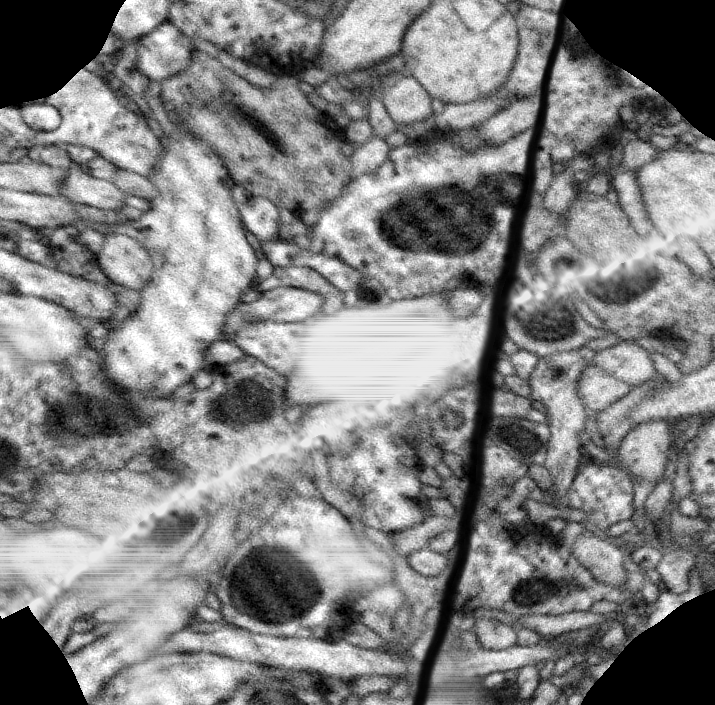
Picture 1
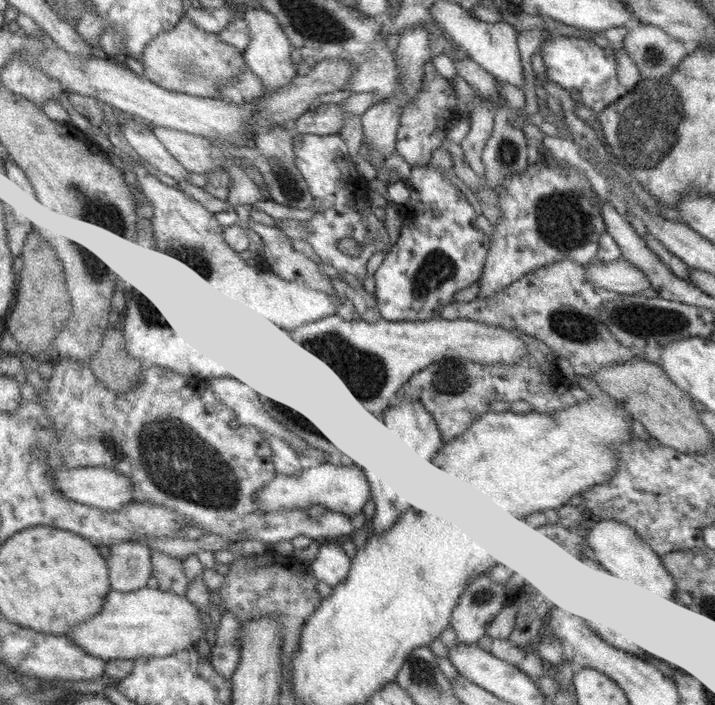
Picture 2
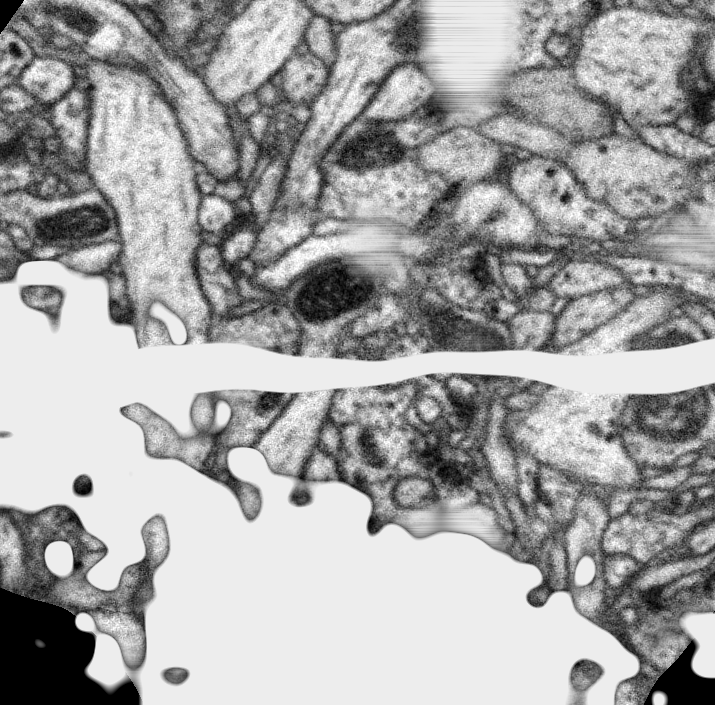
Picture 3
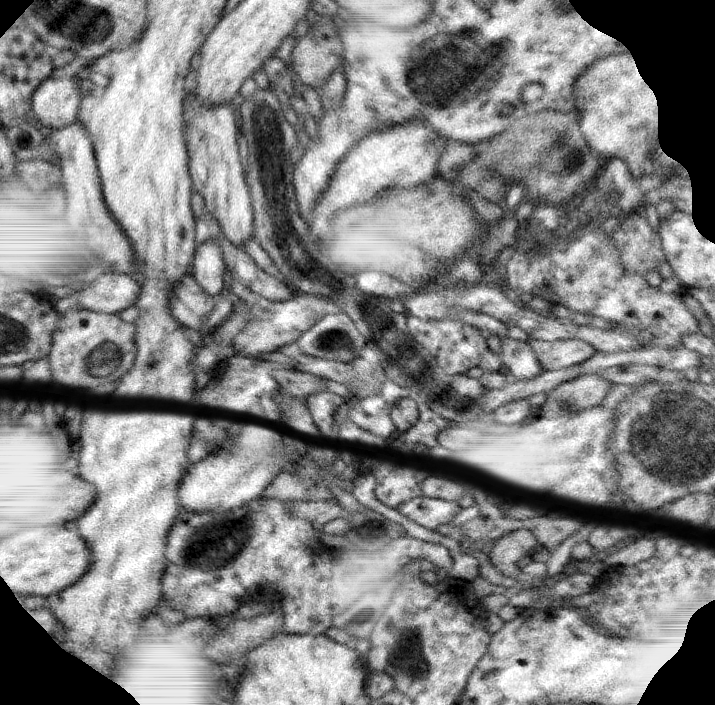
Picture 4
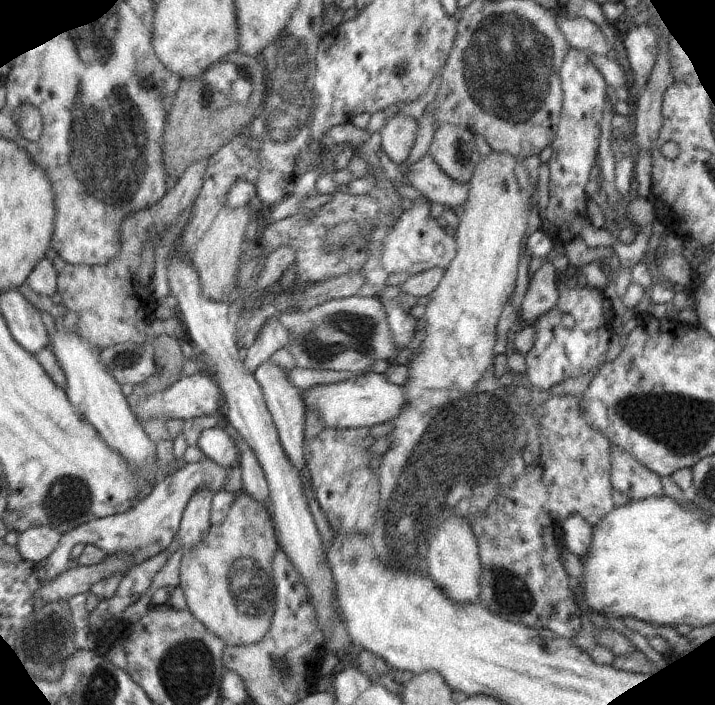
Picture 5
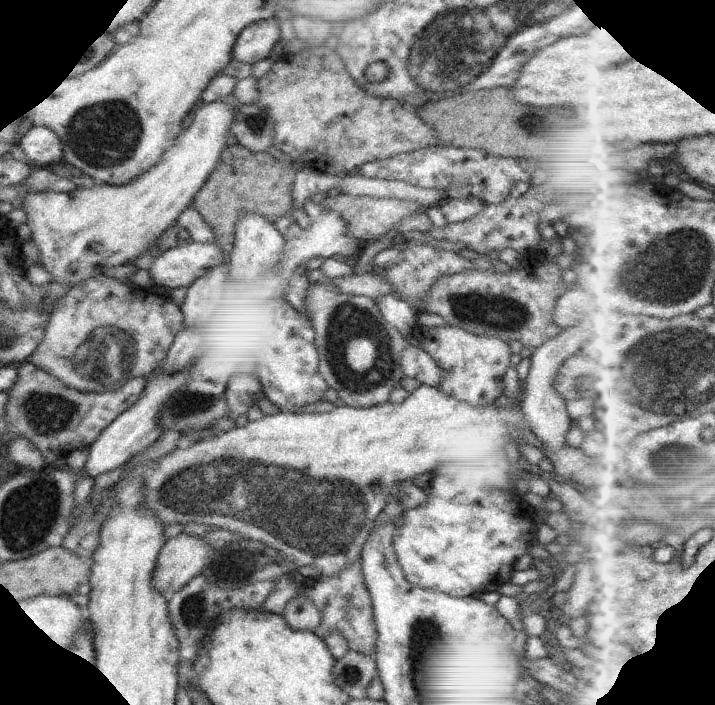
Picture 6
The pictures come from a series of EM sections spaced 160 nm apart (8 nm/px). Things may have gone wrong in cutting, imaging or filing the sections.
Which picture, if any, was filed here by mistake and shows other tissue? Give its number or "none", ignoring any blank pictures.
none

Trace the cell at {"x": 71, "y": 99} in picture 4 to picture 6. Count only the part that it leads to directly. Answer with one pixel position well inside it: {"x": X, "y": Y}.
{"x": 42, "y": 146}

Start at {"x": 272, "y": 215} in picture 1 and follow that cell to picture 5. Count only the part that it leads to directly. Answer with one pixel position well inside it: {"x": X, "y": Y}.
{"x": 217, "y": 444}

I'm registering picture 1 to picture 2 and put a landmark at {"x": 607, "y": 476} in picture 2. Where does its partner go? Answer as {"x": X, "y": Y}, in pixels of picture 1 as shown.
{"x": 70, "y": 392}

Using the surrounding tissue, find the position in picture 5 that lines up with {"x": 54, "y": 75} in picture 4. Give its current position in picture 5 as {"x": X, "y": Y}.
{"x": 8, "y": 532}

